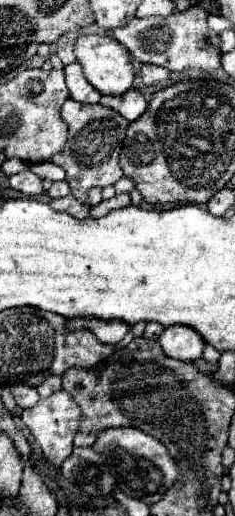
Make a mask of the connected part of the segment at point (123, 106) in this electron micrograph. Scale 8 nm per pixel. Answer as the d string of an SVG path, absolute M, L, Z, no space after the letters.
M136 88L130 90L130 94L122 94L122 98L106 98L106 96L102 96L100 104L116 110L116 112L122 114L128 122L136 120L136 118L142 116L144 110L146 110L146 100L144 100L144 96L142 96Z

